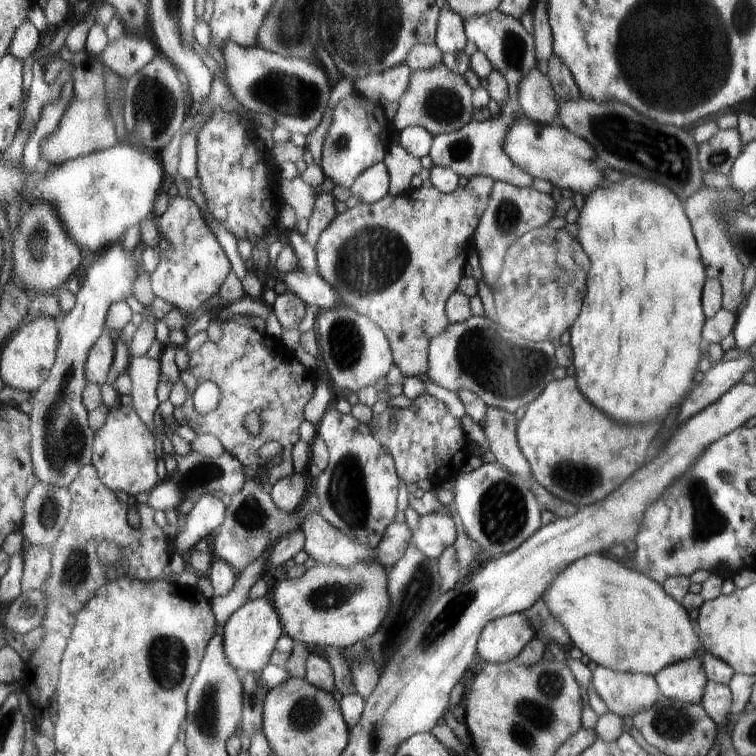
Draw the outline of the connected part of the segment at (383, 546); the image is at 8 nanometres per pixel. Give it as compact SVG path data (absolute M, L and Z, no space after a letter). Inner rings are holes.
M392 523L386 530L386 537L376 547L376 562L391 569L407 552L412 532L404 523Z

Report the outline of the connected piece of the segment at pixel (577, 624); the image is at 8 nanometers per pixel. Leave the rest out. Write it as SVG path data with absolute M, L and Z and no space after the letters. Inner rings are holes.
M604 553L584 556L584 560L576 560L560 580L556 580L545 592L544 601L554 618L560 620L562 628L568 632L572 644L580 648L586 661L621 673L644 673L655 676L671 664L683 662L684 659L694 659L696 655L703 658L707 680L720 684L730 684L734 678L734 669L723 660L708 653L696 632L692 630L690 618L686 610L678 604L675 597L670 598L660 583L650 580L638 570L626 570L620 562L604 556Z

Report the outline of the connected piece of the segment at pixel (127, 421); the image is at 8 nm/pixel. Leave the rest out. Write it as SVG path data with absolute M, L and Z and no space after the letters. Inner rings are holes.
M135 406L112 408L107 423L97 431L94 464L114 492L140 496L161 484L158 474L158 446L154 431L142 420Z

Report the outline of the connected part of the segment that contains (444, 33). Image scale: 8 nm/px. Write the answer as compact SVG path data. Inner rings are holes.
M444 6L439 10L439 36L435 45L442 53L456 54L462 52L466 44L468 39L463 18Z

